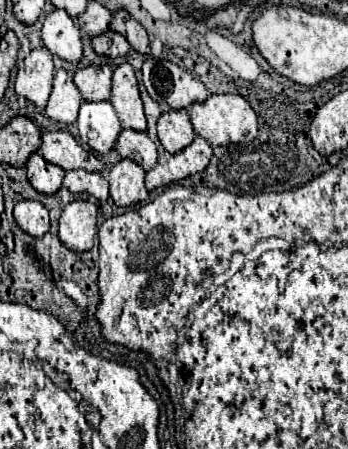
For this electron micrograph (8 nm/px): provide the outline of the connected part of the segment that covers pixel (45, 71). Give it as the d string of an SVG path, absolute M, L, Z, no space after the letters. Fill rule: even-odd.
M44 47L32 49L16 75L16 93L40 109L44 109L48 103L50 85L54 79L54 63L50 55L52 53Z

